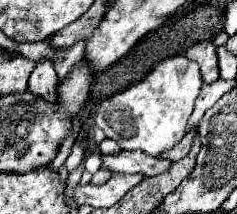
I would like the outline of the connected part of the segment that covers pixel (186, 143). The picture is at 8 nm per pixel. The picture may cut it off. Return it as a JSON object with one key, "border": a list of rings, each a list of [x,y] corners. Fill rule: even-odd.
{"border":[[[190,129],[190,131],[186,133],[186,137],[184,137],[176,147],[172,147],[172,151],[164,151],[160,157],[172,159],[172,161],[182,159],[182,157],[190,151],[190,147],[192,147],[192,143],[194,143],[194,137],[196,137],[196,129]]]}

